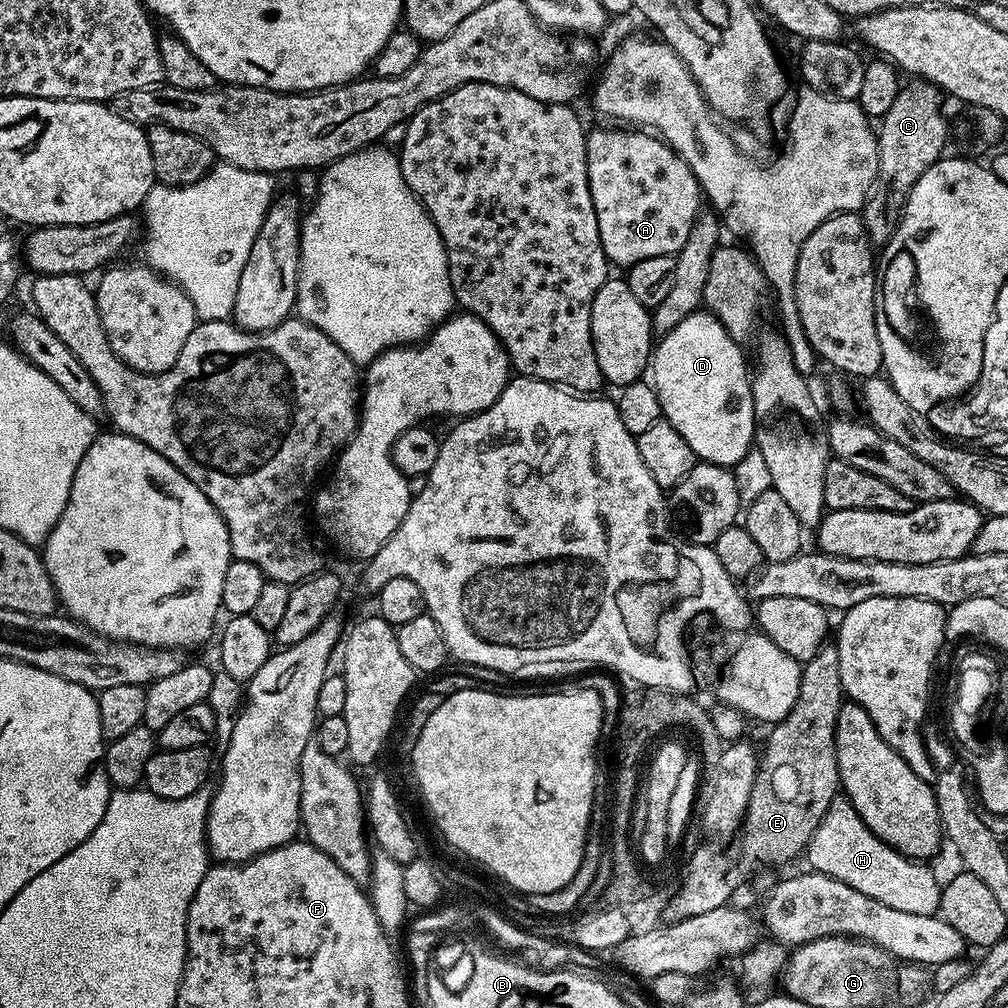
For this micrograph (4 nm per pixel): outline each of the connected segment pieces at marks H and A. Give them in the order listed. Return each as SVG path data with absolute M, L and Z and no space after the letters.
M843 794L831 800L822 822L811 836L806 849L807 856L807 865L813 871L837 878L894 910L932 916L939 913L942 882L928 868L930 866L921 861L912 861L882 842L865 826L853 804Z
M616 130L620 132L587 133L588 189L598 218L602 250L613 265L631 266L642 258L675 256L686 246L690 226L694 226L702 211L700 184L687 162L668 147L659 136L644 130Z

